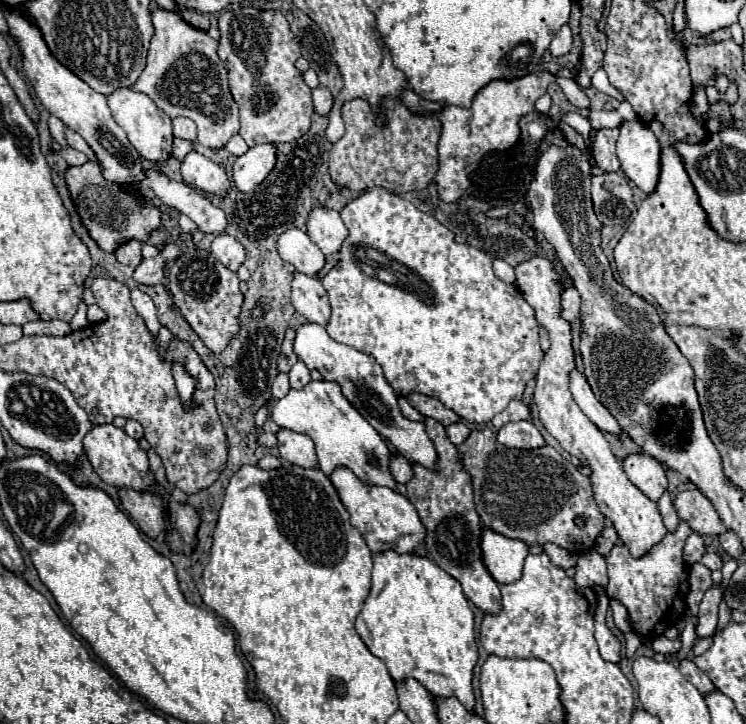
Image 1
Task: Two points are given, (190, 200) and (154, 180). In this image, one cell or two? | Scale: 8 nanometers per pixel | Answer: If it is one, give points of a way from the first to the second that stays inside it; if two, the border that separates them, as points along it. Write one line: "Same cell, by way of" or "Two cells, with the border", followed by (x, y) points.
Same cell, by way of (172, 194)

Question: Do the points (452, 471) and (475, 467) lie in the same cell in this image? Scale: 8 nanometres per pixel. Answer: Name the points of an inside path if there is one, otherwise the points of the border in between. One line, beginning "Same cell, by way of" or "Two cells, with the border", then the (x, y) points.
Two cells, with the border (457, 446), (459, 462), (462, 464), (463, 470), (471, 477), (475, 508), (483, 526)

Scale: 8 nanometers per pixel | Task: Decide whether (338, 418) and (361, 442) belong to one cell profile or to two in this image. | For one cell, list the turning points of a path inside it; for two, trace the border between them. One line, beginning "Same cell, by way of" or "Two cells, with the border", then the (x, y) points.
Same cell, by way of (355, 438)

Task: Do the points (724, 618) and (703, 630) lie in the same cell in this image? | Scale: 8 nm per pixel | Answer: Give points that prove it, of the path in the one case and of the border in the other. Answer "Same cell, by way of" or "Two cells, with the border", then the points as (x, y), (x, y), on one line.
Two cells, with the border (716, 631), (718, 623), (719, 604), (721, 602), (721, 598), (723, 598)

